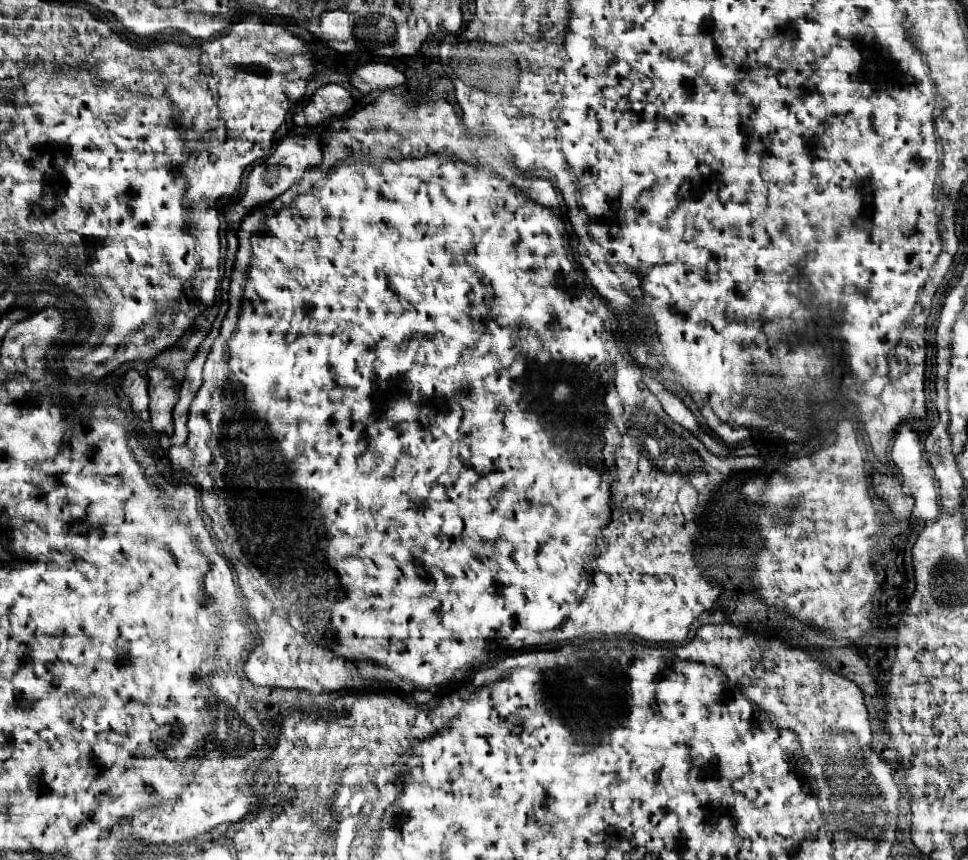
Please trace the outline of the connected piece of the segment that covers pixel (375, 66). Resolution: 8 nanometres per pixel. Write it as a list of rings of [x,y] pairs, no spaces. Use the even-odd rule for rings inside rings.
[[[369,61],[355,67],[349,81],[359,93],[369,95],[373,89],[377,91],[377,89],[391,89],[391,87],[405,85],[405,75],[397,71],[393,65]]]

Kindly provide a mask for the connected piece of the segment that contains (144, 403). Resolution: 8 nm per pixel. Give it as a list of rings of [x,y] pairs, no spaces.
[[[131,369],[123,381],[123,391],[131,399],[133,411],[141,419],[149,419],[149,379]]]

